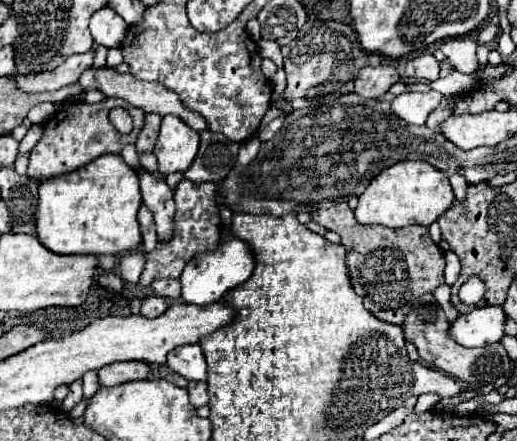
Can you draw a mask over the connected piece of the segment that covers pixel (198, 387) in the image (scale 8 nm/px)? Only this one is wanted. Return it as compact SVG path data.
M188 382L188 392L190 392L190 402L194 408L200 408L208 404L208 394L206 394L206 382Z

